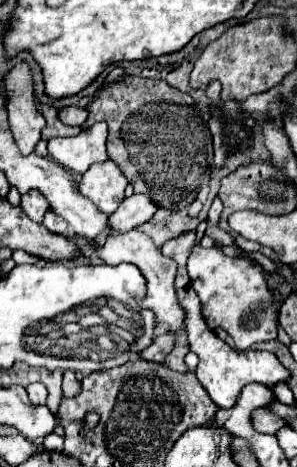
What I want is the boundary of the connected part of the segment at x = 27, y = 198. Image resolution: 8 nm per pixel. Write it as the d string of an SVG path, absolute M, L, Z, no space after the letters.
M28 191L22 195L22 203L24 211L30 215L30 219L36 219L36 221L42 221L44 219L44 213L48 211L48 201L44 199L44 195L40 195L40 191Z

